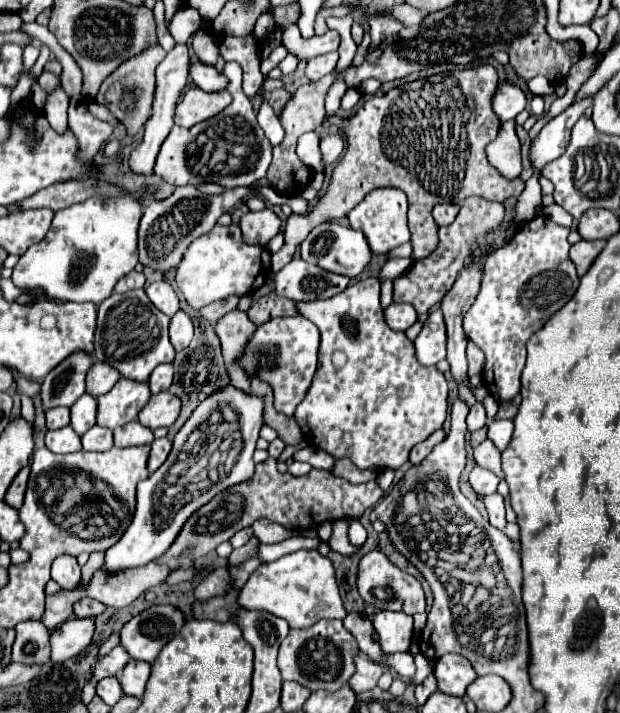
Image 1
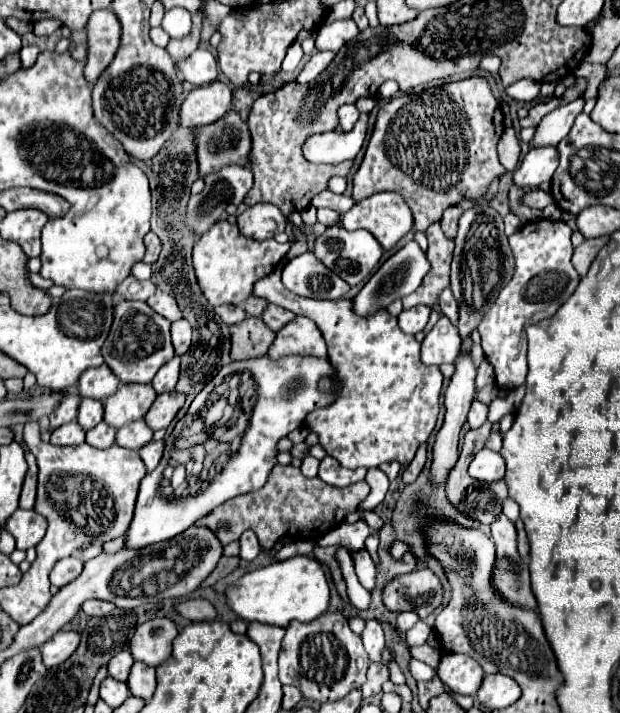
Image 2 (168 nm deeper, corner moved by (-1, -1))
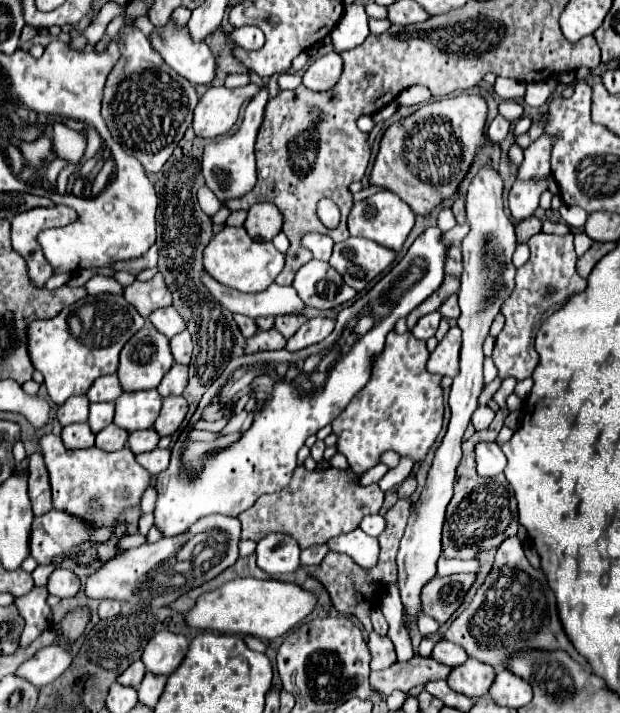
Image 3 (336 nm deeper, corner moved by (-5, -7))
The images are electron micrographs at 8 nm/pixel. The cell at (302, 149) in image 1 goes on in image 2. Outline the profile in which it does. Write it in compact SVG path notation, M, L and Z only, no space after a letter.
M361 113L359 121L349 133L333 131L333 133L309 137L303 145L305 157L311 163L341 163L353 159L365 141L367 121L369 121L369 113Z

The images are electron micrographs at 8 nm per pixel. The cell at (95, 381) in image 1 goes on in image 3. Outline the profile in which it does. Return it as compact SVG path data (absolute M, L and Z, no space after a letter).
M103 375L103 377L99 377L91 385L87 397L89 397L91 403L97 403L97 401L115 401L121 393L123 393L123 389L119 385L117 375Z

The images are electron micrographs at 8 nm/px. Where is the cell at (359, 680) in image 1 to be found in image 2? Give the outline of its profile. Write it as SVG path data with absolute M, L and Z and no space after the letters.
M371 663L367 671L367 683L361 687L363 697L371 697L381 693L381 685L389 681L389 667L387 663Z

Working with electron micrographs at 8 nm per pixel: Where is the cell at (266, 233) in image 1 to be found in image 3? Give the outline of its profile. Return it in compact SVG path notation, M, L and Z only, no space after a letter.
M257 203L249 209L245 229L255 241L271 241L283 225L283 215L271 203Z

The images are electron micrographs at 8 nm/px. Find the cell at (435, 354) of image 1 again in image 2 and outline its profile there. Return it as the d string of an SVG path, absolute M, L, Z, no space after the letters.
M443 315L421 343L421 361L425 365L453 363L459 347L461 347L461 339L457 327Z

